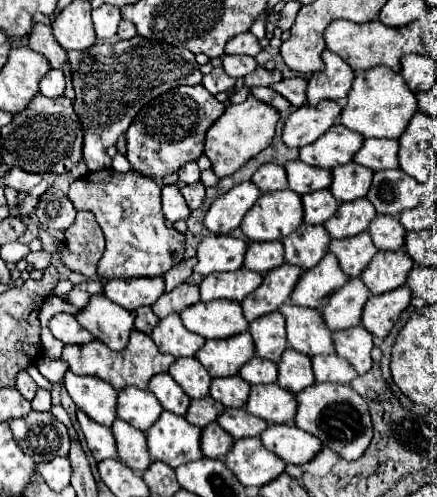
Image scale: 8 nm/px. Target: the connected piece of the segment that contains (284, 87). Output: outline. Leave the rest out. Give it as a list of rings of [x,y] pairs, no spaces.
[[[290,78],[290,80],[280,80],[272,84],[276,92],[280,92],[292,106],[300,108],[306,104],[306,80],[304,78]]]

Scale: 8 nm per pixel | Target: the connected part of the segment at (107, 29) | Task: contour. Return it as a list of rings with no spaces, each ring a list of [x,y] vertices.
[[[102,4],[100,8],[92,10],[92,20],[94,20],[96,38],[98,38],[98,42],[102,42],[102,40],[110,40],[112,36],[116,36],[122,14],[120,14],[118,6]]]

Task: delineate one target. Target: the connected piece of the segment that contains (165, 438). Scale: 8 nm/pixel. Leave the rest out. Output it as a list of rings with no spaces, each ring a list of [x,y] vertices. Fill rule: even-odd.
[[[162,412],[158,422],[146,432],[148,450],[154,460],[172,468],[202,458],[200,428],[172,412]]]

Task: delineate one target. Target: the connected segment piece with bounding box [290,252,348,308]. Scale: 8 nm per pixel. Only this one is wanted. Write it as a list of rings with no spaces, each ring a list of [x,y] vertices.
[[[328,252],[312,270],[302,272],[296,290],[292,290],[290,302],[296,306],[320,308],[330,294],[340,290],[348,282],[348,276],[340,270],[338,258]]]

